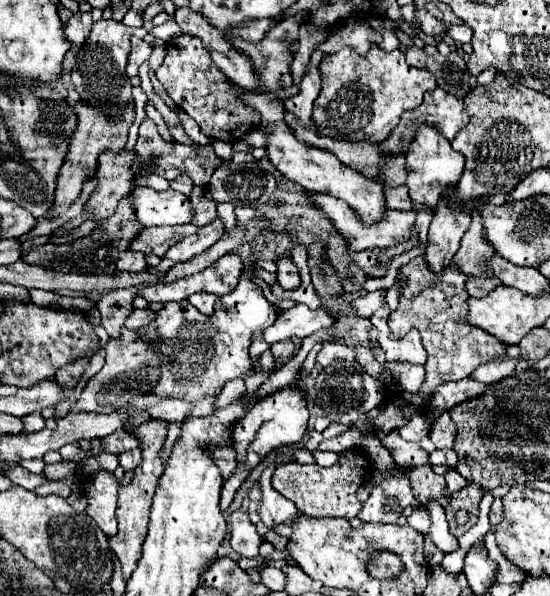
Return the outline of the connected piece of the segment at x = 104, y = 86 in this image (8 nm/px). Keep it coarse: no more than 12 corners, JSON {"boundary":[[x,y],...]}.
{"boundary":[[98,21],[72,71],[80,101],[110,119],[132,103],[130,37],[144,27]]}

